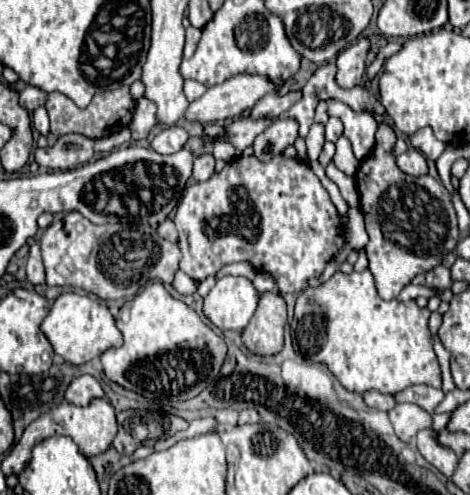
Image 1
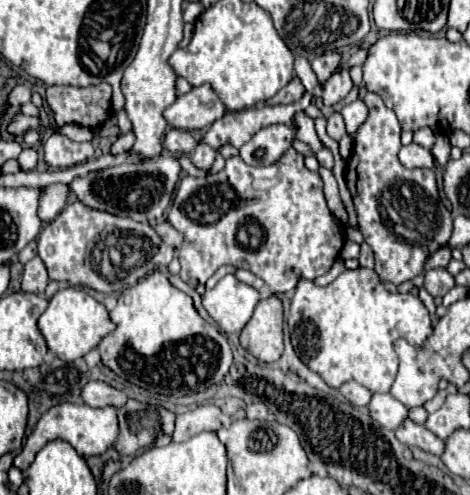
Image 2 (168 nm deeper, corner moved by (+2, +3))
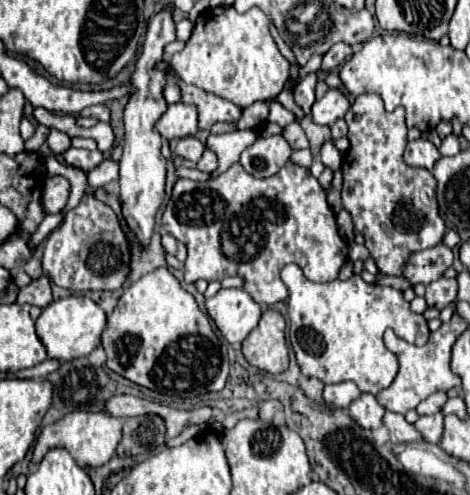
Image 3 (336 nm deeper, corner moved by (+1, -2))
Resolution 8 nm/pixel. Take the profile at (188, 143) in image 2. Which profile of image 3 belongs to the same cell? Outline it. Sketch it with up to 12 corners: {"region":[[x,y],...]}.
{"region":[[195,137],[179,139],[175,153],[199,161],[205,143]]}

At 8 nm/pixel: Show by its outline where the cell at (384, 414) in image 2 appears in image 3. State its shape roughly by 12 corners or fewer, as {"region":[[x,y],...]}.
{"region":[[361,393],[347,409],[363,429],[381,427],[385,409],[375,395]]}

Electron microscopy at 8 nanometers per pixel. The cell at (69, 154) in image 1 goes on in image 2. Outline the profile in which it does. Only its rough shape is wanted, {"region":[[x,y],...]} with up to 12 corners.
{"region":[[60,132],[44,142],[50,168],[70,168],[92,158],[90,142]]}

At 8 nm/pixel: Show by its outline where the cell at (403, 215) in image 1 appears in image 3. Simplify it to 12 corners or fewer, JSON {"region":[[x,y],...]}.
{"region":[[349,107],[343,209],[383,275],[441,243],[435,177],[405,111]]}

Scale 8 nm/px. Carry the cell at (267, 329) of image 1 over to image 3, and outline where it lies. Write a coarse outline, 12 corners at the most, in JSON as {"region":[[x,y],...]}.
{"region":[[267,309],[243,341],[245,359],[271,375],[289,367],[285,319]]}

